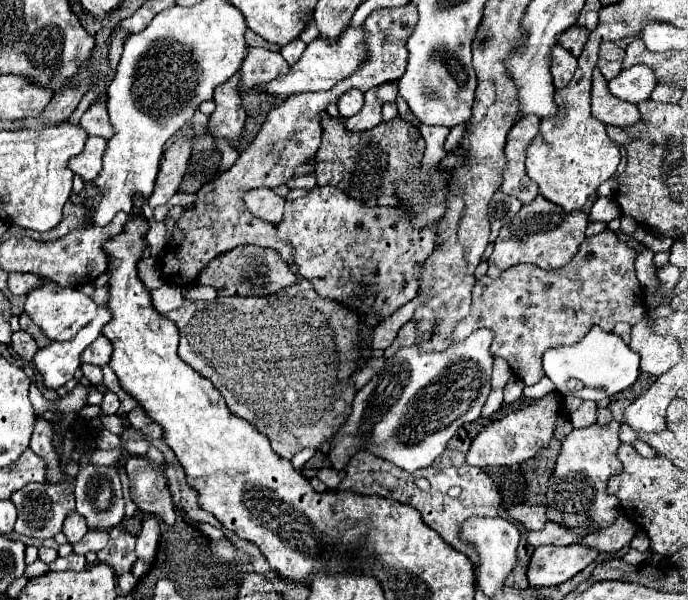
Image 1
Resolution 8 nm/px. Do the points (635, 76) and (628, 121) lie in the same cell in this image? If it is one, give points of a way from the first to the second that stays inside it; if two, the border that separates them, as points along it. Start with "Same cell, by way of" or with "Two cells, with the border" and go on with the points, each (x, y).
Two cells, with the border (608, 81), (610, 93), (614, 95), (614, 97), (618, 97), (618, 99), (622, 99), (622, 101), (629, 101), (630, 103), (637, 104)

